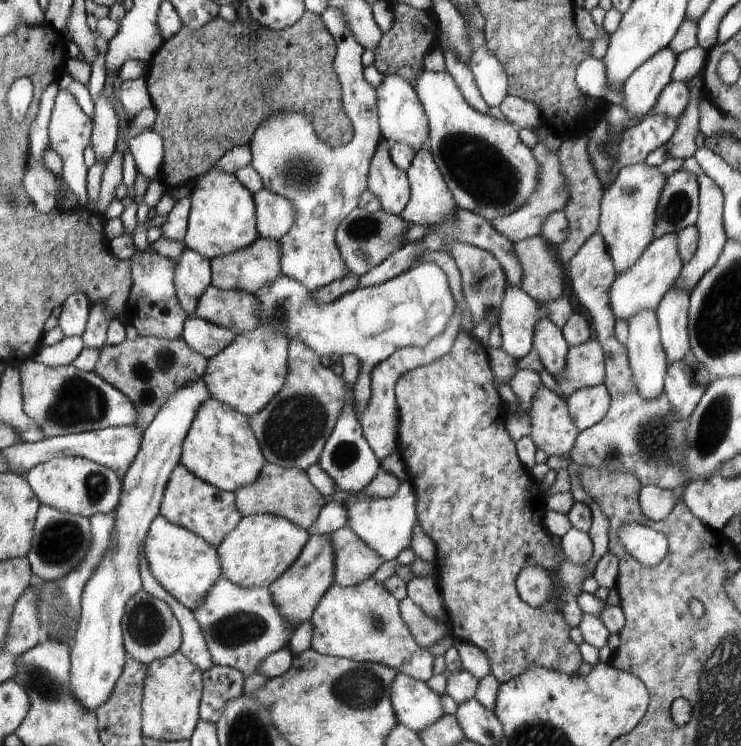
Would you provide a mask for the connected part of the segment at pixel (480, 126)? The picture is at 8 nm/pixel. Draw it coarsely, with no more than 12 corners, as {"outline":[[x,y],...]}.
{"outline":[[448,71],[413,89],[455,203],[487,221],[523,207],[541,168],[508,121]]}

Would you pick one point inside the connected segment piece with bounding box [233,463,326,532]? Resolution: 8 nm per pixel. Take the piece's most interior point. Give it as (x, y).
(288, 493)

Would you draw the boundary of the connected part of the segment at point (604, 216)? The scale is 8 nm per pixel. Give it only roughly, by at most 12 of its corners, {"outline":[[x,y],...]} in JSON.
{"outline":[[621,167],[603,192],[597,231],[616,274],[655,239],[667,178]]}

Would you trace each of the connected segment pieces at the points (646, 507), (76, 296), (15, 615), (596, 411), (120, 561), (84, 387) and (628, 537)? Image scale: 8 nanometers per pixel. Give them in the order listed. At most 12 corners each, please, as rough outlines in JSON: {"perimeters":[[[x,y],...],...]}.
{"perimeters":[[[646,485],[639,489],[643,513],[661,521],[680,492]],[[70,294],[61,306],[58,327],[65,337],[82,336],[90,299]],[[28,587],[9,618],[2,652],[21,655],[48,638],[37,589]],[[602,383],[565,401],[576,428],[604,418],[611,396]],[[178,389],[121,478],[108,548],[81,590],[70,686],[95,712],[127,654],[141,547],[209,392]],[[18,370],[46,439],[132,426],[136,404],[94,371]],[[638,523],[622,525],[618,538],[644,566],[666,556],[667,538]]]}

